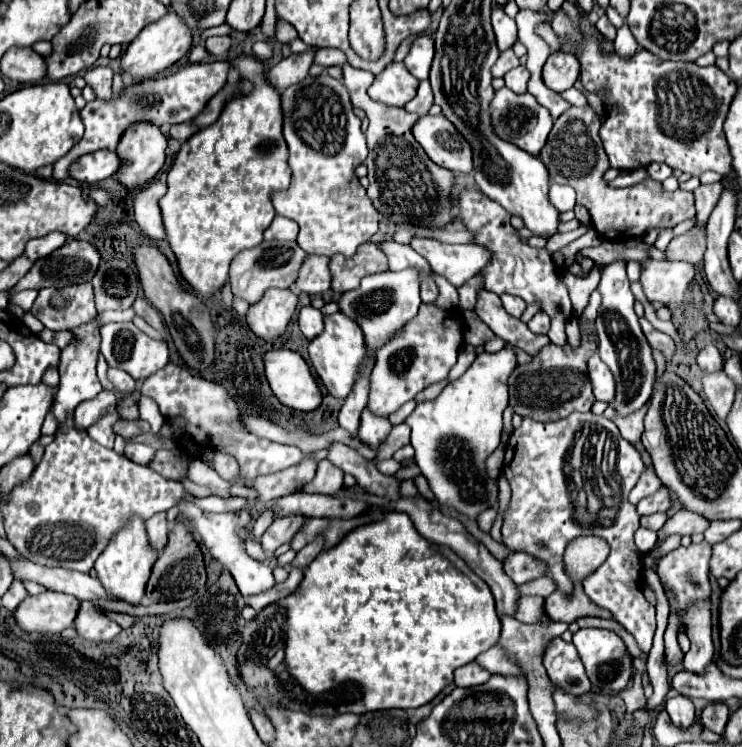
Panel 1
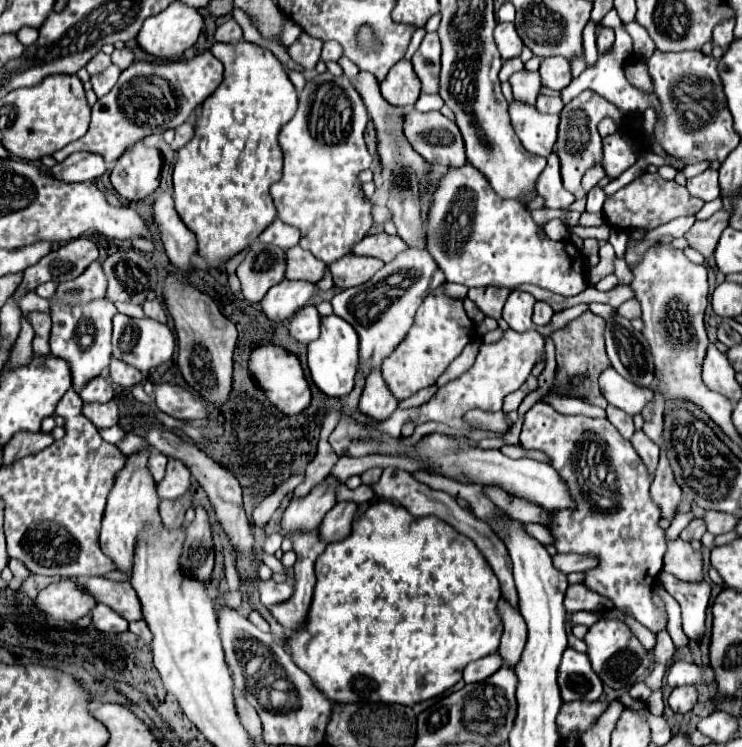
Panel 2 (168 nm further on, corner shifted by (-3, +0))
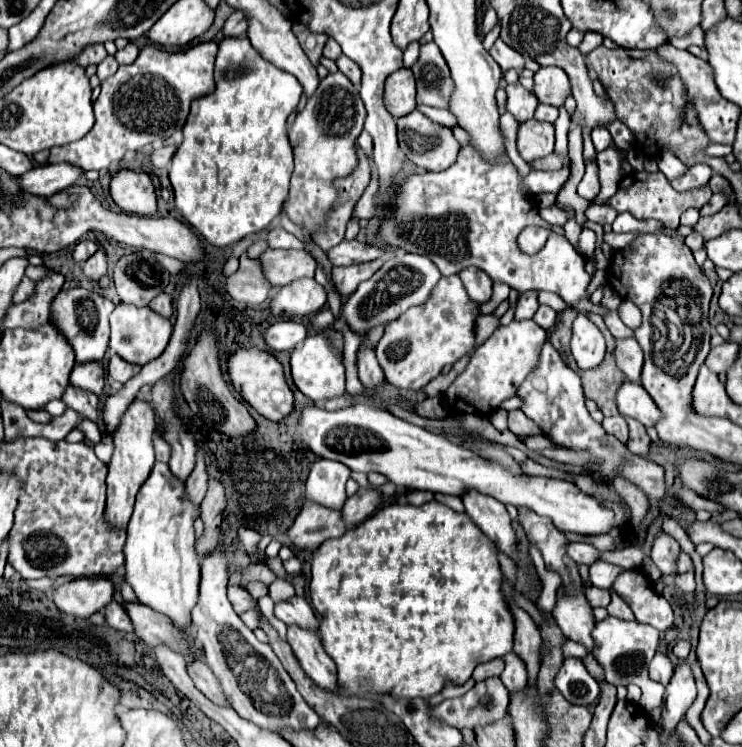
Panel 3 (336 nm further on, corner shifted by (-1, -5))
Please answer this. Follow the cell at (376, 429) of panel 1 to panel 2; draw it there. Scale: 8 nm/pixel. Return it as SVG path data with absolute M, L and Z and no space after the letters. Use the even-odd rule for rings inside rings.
M373 370L373 374L367 374L365 388L359 400L359 410L371 418L389 418L397 404L399 402L391 398L391 392L383 382L381 370Z

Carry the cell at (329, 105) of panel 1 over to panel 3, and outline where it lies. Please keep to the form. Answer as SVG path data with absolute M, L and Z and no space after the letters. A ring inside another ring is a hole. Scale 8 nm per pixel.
M329 73L321 79L317 91L307 99L303 111L297 113L293 125L289 127L289 141L295 155L295 169L291 175L289 195L283 203L285 215L301 229L313 237L327 229L327 215L337 201L335 179L347 177L357 167L357 137L363 131L365 107L361 103L359 91L349 83L343 73Z

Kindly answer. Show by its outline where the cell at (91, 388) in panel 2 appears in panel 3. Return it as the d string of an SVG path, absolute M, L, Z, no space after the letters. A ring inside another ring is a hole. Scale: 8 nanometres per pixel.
M77 363L71 373L71 385L95 395L105 389L105 369L101 363Z

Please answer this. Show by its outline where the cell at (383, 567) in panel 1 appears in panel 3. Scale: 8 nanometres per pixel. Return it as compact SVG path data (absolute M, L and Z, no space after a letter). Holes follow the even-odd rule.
M429 501L421 507L417 505L383 505L375 515L365 519L365 523L349 529L341 539L329 539L329 543L323 543L315 553L313 553L313 563L311 563L311 585L309 585L309 595L311 595L311 605L313 609L321 615L319 623L319 635L323 649L327 655L335 661L337 665L337 679L339 687L351 695L359 697L369 697L369 699L379 699L383 695L393 695L401 699L427 699L443 691L443 687L453 681L455 685L463 685L473 669L479 663L485 663L489 659L503 657L513 649L513 615L503 601L501 593L501 569L497 561L497 549L485 535L477 529L477 525L465 515L465 513L455 513L447 505L439 501Z

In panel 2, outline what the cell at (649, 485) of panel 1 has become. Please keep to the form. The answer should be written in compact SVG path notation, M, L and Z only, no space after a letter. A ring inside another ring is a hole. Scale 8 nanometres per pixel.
M637 430L637 432L631 436L629 442L631 442L633 448L639 452L641 460L645 462L645 466L647 466L651 472L655 472L657 462L659 462L659 446L657 446L651 438L647 438L647 434L645 434L643 430Z

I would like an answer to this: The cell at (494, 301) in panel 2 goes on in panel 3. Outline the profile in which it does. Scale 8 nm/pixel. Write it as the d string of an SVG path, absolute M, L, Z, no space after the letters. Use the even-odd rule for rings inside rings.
M473 267L465 269L461 275L461 281L465 285L465 291L469 293L469 297L475 301L475 303L487 303L493 295L493 289L491 289L491 279L483 273L483 271L477 271Z

